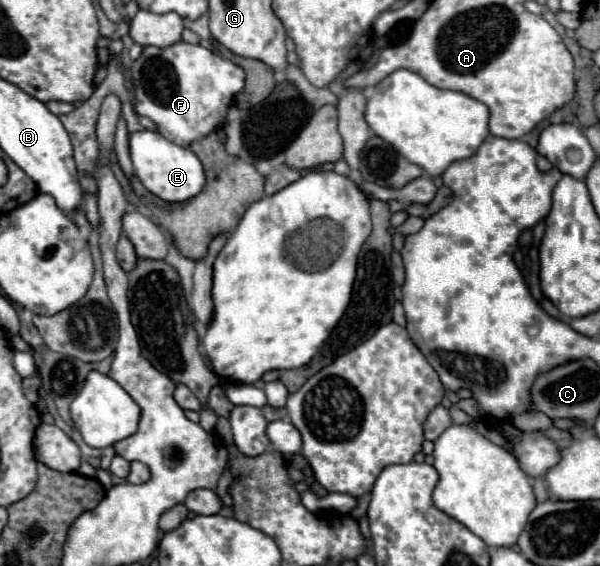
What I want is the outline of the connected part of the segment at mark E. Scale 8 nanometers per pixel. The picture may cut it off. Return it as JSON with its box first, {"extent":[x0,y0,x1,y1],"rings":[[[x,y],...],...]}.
{"extent":[130,129,204,201],"rings":[[[144,129],[144,131],[132,133],[130,135],[130,157],[132,157],[132,163],[134,163],[134,173],[144,183],[144,187],[164,201],[192,199],[204,187],[204,183],[202,183],[202,163],[194,155],[194,151],[164,139],[158,131]]]}

